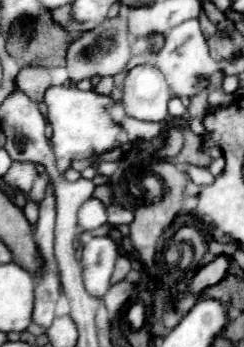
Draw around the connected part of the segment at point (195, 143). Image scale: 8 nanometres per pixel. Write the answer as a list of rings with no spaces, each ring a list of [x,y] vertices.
[[[183,129],[183,137],[185,137],[183,149],[179,151],[179,155],[170,158],[169,161],[172,163],[191,163],[191,165],[197,165],[197,167],[207,167],[211,163],[211,157],[207,153],[203,155],[201,137],[191,133],[189,129]]]

